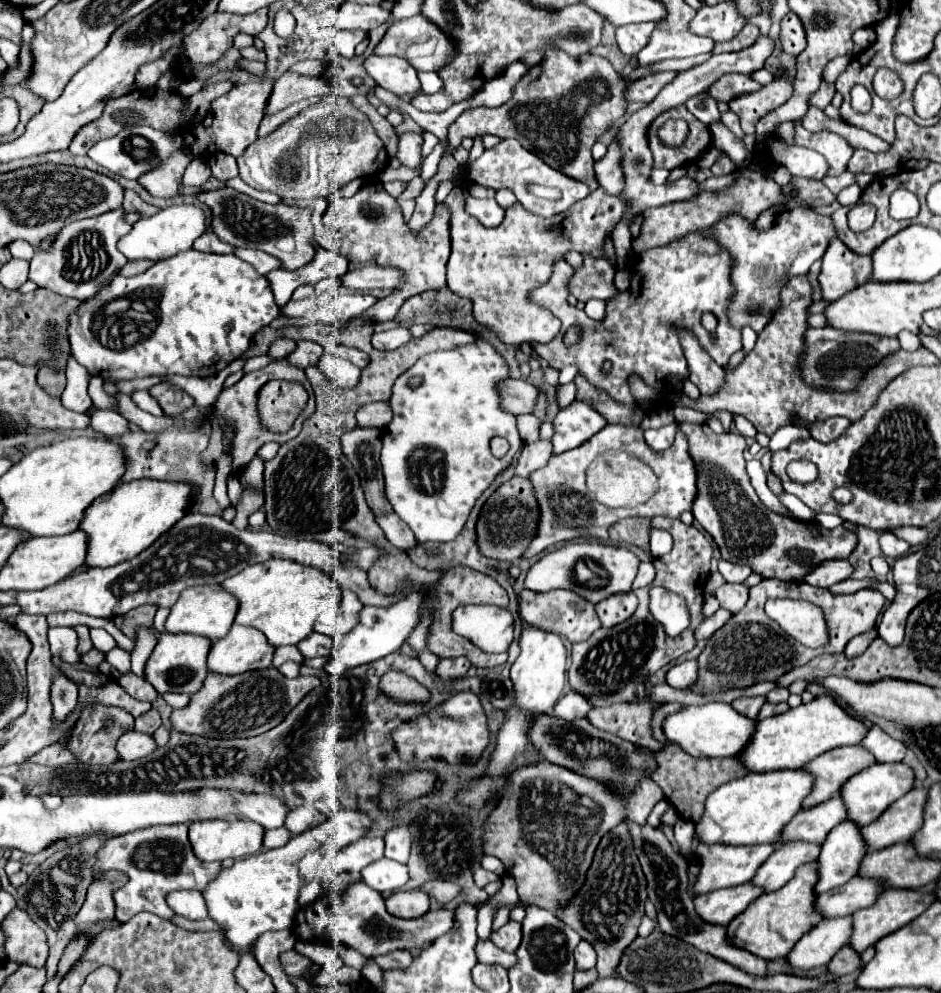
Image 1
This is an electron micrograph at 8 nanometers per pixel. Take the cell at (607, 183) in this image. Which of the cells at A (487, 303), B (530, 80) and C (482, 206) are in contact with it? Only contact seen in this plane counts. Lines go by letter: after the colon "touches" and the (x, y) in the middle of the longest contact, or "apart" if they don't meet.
A: touches (621, 171)
B: touches (594, 174)
C: apart

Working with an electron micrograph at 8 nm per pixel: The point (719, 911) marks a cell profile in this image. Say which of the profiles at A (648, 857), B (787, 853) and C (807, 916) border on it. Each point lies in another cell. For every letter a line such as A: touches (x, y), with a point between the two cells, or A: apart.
A: touches (703, 918)
B: touches (758, 885)
C: touches (744, 909)

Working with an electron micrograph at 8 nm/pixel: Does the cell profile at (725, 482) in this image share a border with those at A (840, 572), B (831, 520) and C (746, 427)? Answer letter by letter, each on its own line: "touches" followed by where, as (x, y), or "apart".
A: touches (820, 563)
B: touches (826, 527)
C: touches (740, 434)

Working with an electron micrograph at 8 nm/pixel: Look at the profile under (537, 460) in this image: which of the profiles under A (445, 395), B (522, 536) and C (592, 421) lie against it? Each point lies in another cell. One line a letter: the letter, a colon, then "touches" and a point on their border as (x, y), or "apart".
A: touches (518, 454)
B: touches (521, 476)
C: touches (552, 446)

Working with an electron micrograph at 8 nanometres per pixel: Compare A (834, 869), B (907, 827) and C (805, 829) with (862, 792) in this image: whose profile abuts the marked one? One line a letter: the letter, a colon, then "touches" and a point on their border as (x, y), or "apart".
A: touches (854, 822)
B: touches (887, 808)
C: touches (845, 805)

